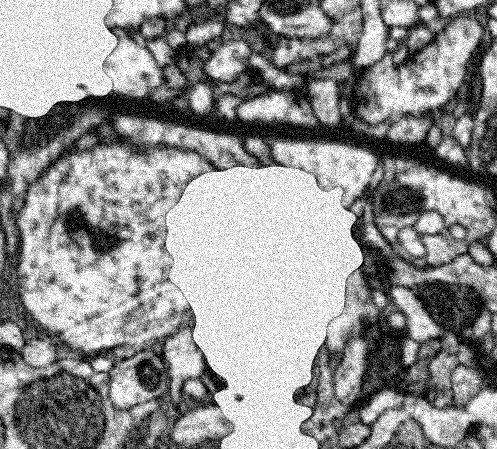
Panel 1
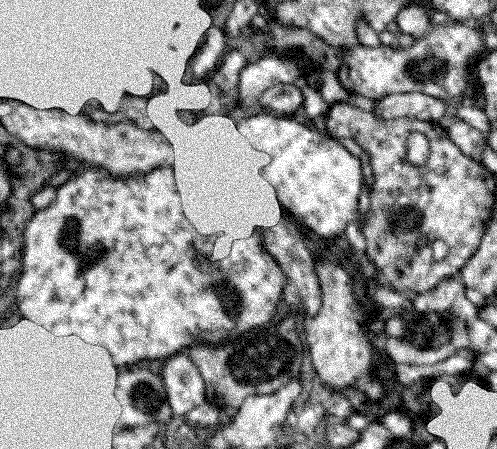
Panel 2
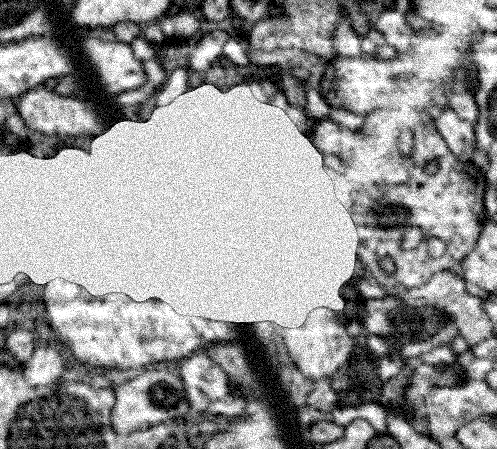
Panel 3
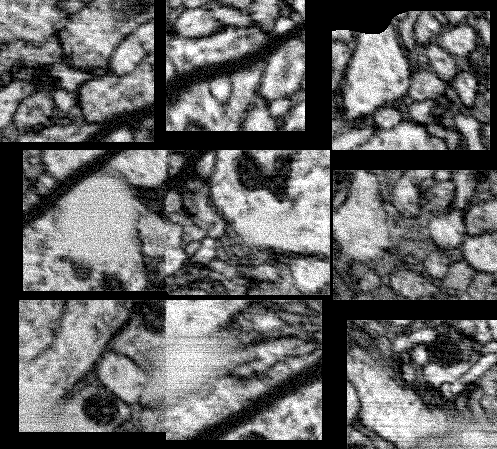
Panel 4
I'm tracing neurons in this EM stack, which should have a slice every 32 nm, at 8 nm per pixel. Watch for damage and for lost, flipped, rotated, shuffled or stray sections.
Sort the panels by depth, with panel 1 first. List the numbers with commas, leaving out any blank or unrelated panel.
1, 3, 2, 4

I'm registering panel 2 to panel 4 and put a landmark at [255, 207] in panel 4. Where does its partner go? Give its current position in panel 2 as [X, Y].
[51, 271]

